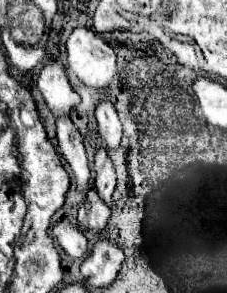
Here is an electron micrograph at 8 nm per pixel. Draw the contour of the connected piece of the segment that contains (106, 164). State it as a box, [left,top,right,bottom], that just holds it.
[95,149,115,205]

